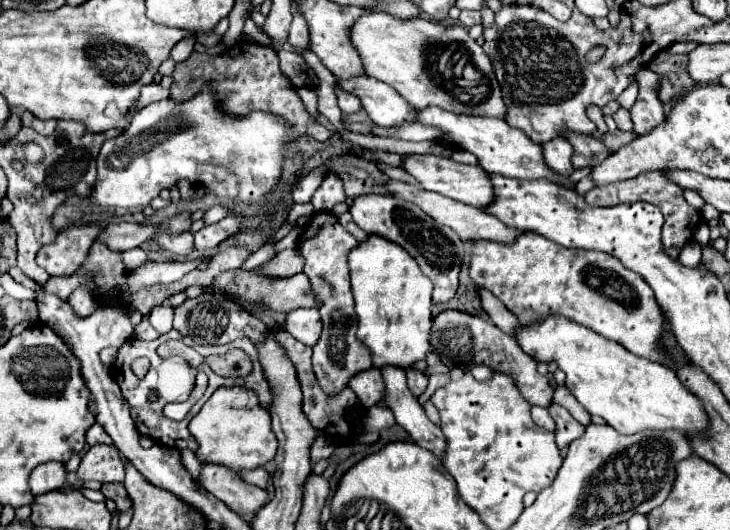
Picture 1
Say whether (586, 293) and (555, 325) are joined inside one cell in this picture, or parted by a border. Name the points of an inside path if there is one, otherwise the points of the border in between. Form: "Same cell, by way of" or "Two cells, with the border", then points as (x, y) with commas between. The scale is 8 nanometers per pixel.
Two cells, with the border (519, 323), (526, 325), (545, 315), (557, 314), (565, 316), (565, 319), (583, 324), (601, 336)

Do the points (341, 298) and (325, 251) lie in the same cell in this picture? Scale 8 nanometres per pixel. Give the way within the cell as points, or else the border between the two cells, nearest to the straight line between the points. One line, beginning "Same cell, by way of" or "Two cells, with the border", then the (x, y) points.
Same cell, by way of (338, 294)

